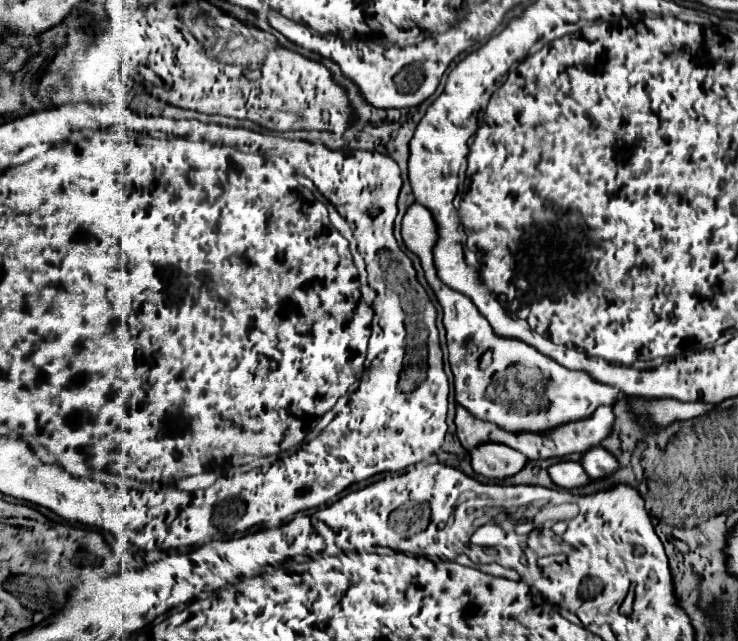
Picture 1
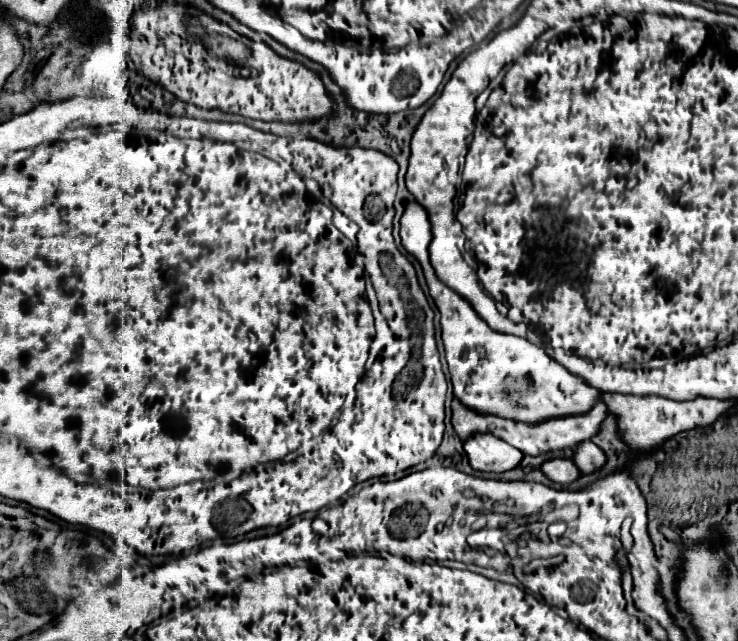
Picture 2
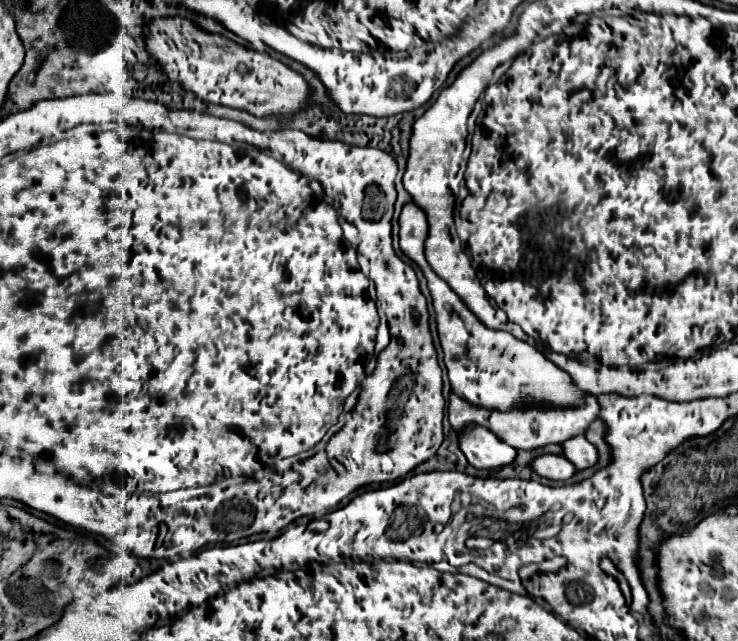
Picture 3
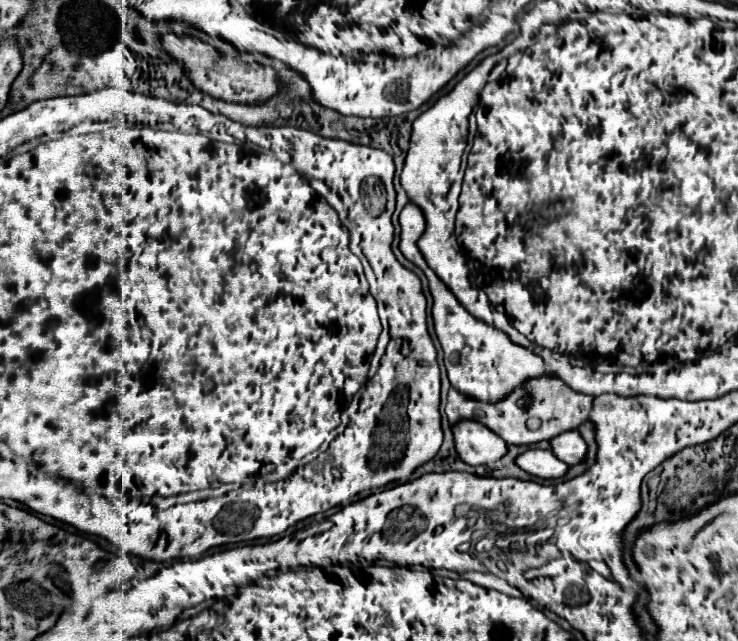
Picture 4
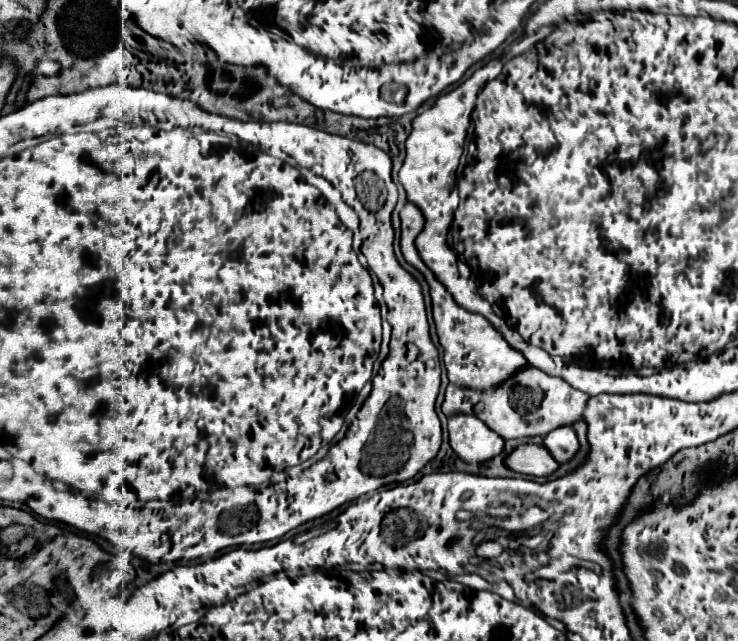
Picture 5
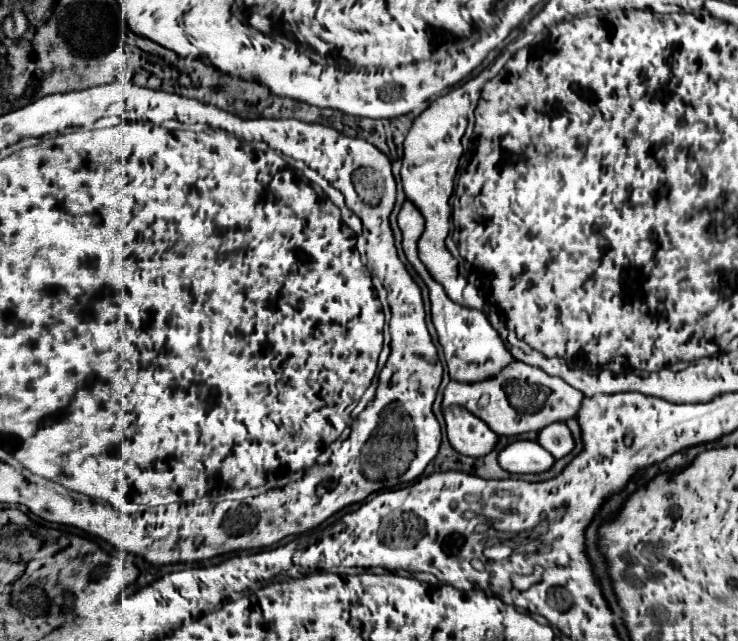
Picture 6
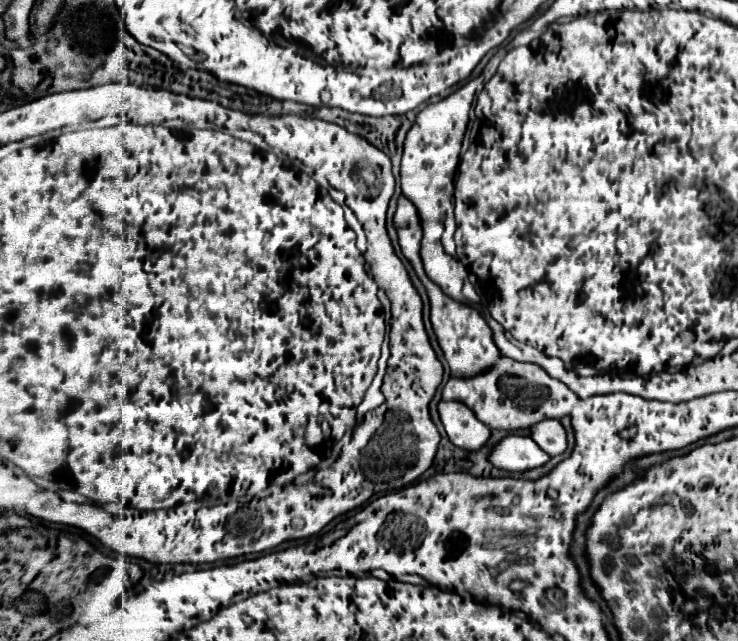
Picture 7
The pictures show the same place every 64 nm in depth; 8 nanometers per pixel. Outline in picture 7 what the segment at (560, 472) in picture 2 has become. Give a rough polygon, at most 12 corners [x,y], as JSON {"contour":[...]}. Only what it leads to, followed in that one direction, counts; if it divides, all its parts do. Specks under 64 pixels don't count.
{"contour":[[508,436],[490,454],[506,472],[544,466],[550,456],[524,436]]}

